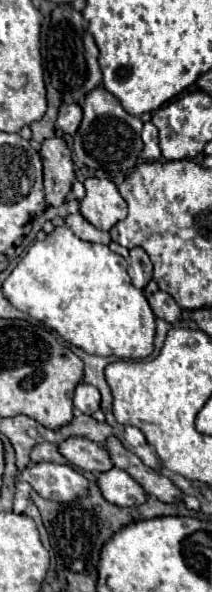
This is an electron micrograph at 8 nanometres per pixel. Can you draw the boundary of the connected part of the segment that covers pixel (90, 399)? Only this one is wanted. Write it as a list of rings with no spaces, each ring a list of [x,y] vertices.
[[[84,381],[78,383],[74,391],[74,407],[78,407],[86,415],[92,415],[100,407],[100,391]]]

